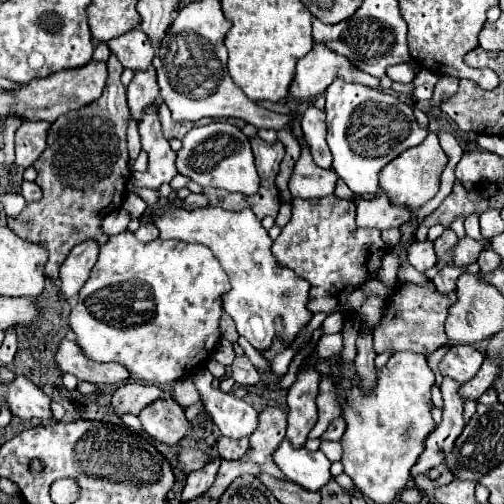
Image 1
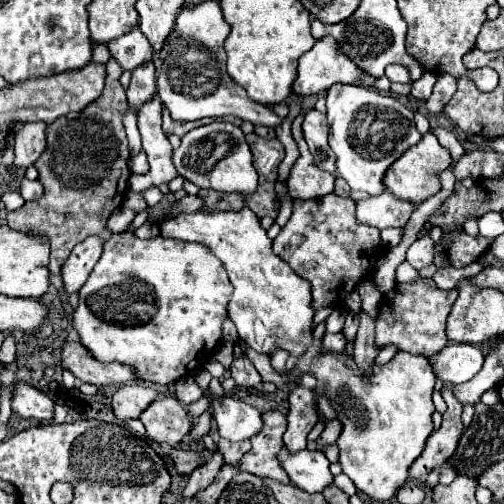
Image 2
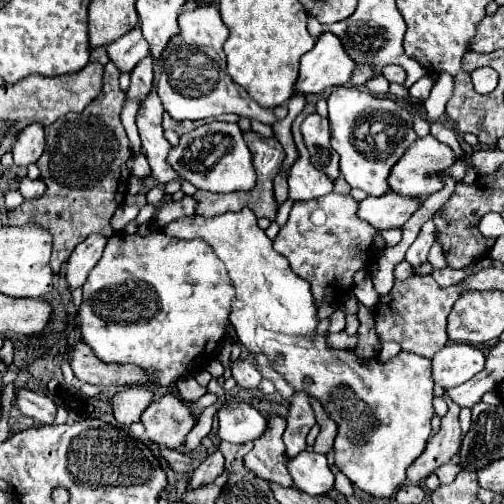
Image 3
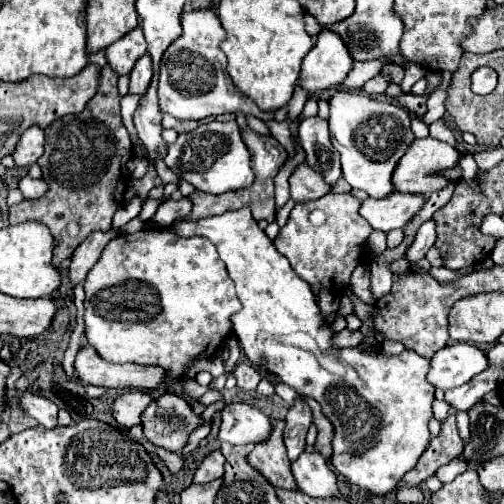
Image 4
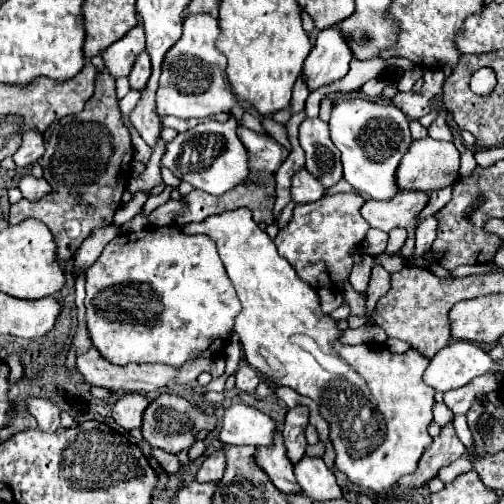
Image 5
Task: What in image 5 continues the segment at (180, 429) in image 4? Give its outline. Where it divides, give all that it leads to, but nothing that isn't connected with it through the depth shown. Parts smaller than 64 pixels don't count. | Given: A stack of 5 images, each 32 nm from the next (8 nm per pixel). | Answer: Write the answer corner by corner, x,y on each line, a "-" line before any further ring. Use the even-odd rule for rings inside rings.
160,394
156,396
148,408
144,410
144,420
142,420
142,434
146,442
154,448
162,448
170,454
178,454
184,448
192,446
192,438
200,430
212,432
216,426
216,418
200,412
196,404
188,402
186,398
180,398
176,394

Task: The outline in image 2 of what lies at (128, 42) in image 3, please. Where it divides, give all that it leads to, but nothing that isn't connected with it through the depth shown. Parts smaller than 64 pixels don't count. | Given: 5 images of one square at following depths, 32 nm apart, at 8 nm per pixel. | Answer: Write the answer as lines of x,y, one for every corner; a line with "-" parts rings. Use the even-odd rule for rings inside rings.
132,28
128,34
122,34
120,38
112,40
108,44
110,54
120,62
124,70
136,70
138,66
144,66
152,60
152,46
148,44
148,38
140,32
140,28

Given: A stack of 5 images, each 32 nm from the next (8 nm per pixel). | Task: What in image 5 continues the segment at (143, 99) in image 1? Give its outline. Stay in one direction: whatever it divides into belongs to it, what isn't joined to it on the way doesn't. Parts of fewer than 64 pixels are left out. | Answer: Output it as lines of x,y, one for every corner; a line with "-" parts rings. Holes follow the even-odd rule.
142,52
142,54
136,58
136,64
134,64
134,68
132,68
130,76
128,76
130,88
142,92
142,90
146,88
146,84
148,84
146,80
148,80
150,72
152,72
152,70
150,70
150,56
148,56
146,52

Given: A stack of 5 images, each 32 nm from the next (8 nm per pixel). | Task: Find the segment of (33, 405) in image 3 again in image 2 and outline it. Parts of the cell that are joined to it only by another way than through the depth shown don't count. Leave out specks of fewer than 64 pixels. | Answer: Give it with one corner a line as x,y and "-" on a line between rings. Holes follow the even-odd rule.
18,380
12,386
12,412
16,412
22,418
36,418
40,422
52,422
54,410
52,410
52,400
40,392
38,388
30,386
24,380

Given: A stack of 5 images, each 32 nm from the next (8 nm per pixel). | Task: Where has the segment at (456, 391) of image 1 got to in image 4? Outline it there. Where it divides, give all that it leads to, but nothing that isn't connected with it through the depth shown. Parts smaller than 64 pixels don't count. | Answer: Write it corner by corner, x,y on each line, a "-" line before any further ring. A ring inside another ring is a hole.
450,408
448,418
442,422
442,430
438,436
434,436
428,444
428,448
424,450
424,454
418,458
416,468
410,470
404,476
404,484
408,486
418,486
420,482
424,482
426,478
430,478
440,466
448,464
452,458
462,454
462,438
458,434
458,426
456,426
456,410

